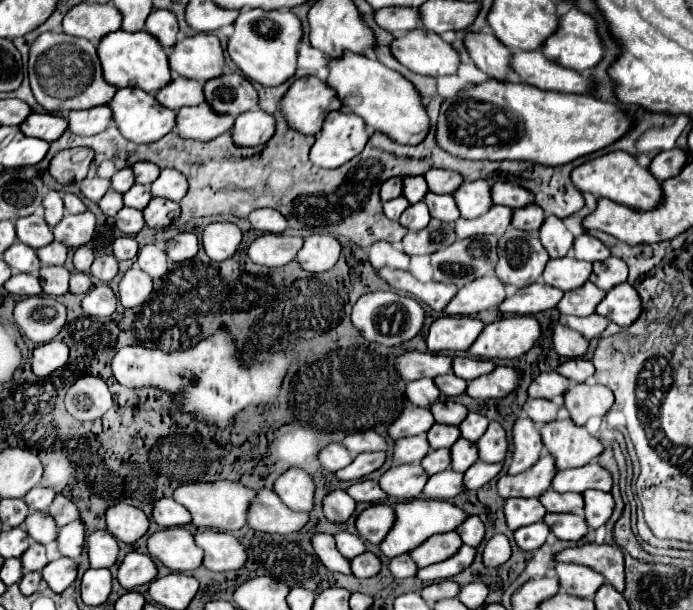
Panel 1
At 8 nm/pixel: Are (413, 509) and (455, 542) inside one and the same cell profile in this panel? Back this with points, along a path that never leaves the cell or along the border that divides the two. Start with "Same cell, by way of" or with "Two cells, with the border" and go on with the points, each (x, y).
Two cells, with the border (409, 555), (409, 553), (412, 552), (413, 549), (419, 548), (422, 544), (424, 544), (426, 540), (431, 539), (432, 536), (456, 531)

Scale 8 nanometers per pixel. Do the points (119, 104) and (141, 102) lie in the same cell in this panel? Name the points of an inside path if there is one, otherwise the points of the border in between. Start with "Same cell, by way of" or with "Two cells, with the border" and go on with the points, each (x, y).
Same cell, by way of (129, 114)

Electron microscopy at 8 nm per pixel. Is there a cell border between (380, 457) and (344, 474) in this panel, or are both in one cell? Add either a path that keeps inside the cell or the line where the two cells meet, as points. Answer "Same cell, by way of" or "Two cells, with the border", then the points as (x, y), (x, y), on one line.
Same cell, by way of (361, 461)

